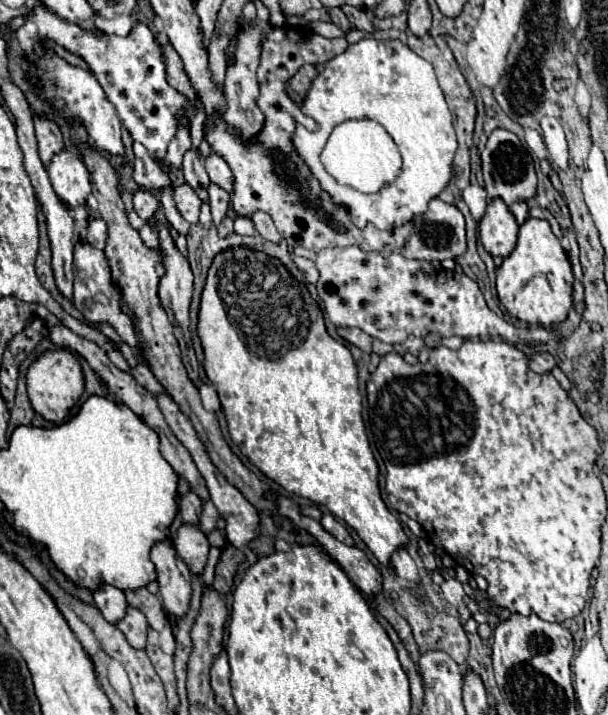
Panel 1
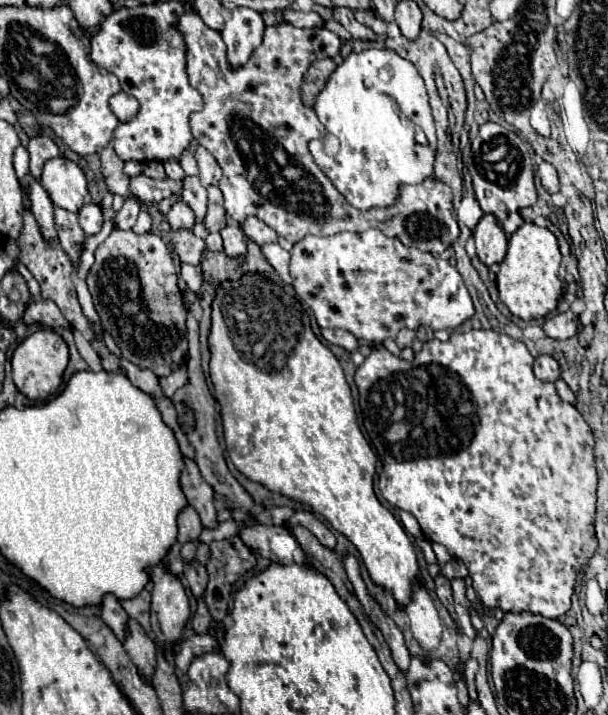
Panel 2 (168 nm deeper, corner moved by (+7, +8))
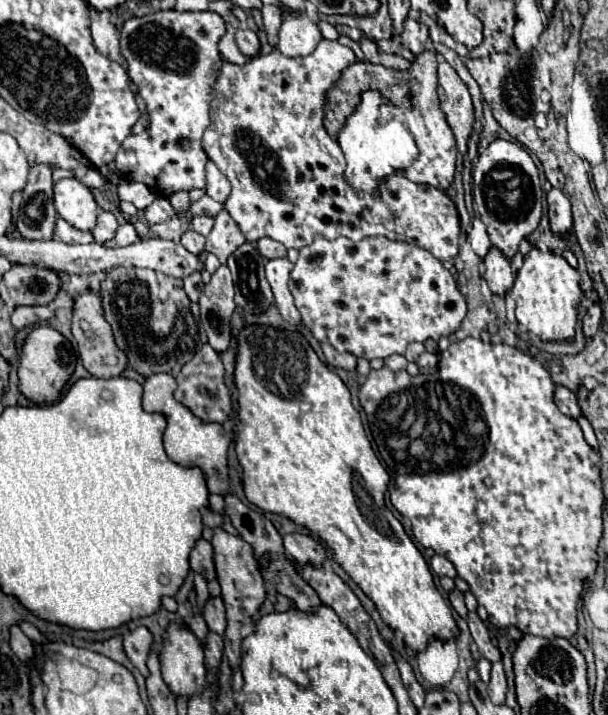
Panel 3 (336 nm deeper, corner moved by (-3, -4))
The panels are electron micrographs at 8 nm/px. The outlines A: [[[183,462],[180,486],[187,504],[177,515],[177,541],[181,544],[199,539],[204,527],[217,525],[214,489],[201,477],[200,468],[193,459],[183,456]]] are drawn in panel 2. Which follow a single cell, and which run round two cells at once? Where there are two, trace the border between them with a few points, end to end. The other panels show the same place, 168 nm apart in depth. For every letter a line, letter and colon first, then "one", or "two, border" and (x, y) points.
A: two, border (187, 504), (195, 510), (203, 527)

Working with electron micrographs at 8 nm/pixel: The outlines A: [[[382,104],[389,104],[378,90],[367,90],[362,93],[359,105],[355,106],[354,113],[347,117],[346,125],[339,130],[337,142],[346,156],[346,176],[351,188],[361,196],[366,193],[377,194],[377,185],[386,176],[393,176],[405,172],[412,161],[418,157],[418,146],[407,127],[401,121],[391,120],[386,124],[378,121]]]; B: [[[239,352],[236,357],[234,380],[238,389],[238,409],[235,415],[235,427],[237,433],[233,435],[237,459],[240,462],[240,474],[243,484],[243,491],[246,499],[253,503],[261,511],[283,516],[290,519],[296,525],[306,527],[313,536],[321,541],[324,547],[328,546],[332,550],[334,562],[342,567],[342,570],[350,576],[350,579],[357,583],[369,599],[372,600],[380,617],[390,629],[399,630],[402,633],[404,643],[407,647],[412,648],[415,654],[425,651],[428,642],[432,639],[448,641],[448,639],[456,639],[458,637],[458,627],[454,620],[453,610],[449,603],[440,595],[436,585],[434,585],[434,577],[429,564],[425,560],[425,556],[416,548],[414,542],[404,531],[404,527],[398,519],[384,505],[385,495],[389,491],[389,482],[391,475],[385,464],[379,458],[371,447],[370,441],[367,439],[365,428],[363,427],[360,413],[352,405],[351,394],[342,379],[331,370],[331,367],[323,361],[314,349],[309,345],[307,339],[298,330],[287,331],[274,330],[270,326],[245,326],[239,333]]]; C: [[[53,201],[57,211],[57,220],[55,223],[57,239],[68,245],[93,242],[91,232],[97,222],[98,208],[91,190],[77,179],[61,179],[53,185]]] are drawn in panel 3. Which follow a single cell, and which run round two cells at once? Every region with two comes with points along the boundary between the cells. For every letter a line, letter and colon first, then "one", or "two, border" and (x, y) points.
A: one
B: one
C: two, border (57, 216), (61, 216), (76, 228), (90, 232)

